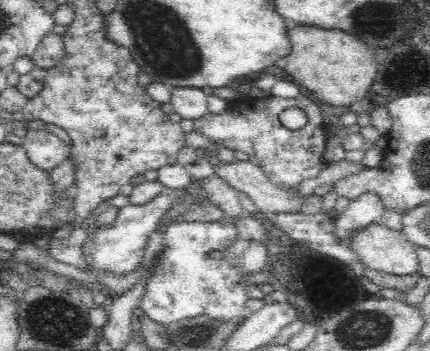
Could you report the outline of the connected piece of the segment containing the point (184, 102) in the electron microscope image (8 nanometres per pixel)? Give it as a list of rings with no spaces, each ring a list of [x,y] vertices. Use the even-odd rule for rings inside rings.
[[[171,86],[170,102],[181,118],[195,120],[207,112],[207,95],[195,86]]]

